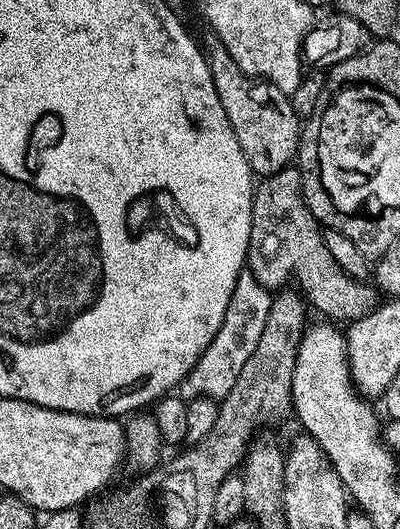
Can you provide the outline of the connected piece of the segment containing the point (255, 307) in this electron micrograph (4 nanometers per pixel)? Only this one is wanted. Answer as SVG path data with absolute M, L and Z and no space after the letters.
M245 267L234 283L234 295L230 295L230 303L226 307L222 327L218 327L218 335L214 335L210 347L206 347L198 363L178 386L178 393L184 396L185 402L193 401L196 397L220 399L230 391L242 367L253 354L258 339L262 336L263 325L270 311L272 299L273 294L263 287L255 277L253 270Z

